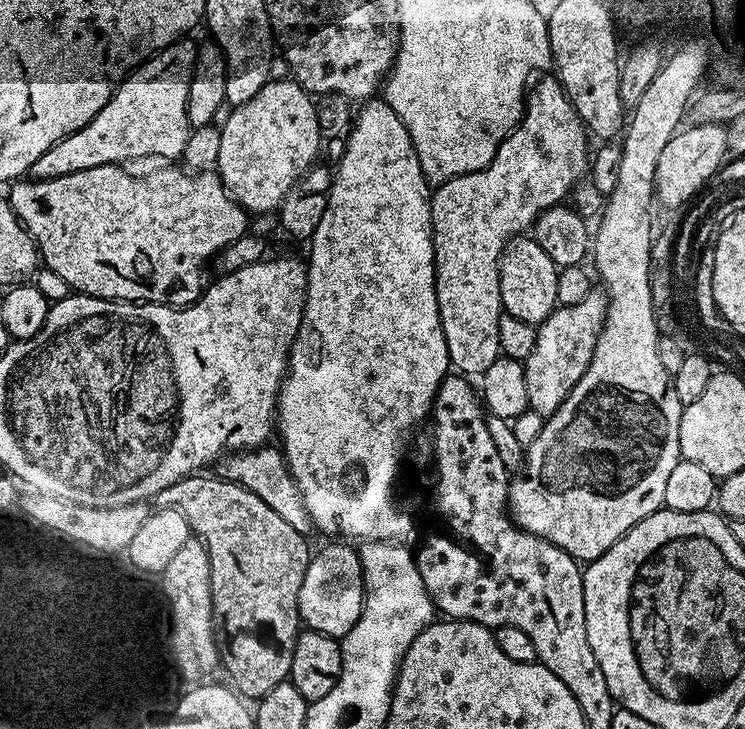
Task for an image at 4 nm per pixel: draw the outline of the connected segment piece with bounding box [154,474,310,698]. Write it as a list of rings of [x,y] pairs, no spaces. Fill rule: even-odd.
[[[193,474],[182,478],[178,482],[174,482],[174,486],[166,486],[166,490],[159,492],[154,500],[157,505],[171,506],[180,511],[186,518],[191,535],[199,536],[206,546],[206,550],[210,554],[212,570],[212,606],[216,610],[217,617],[222,621],[223,635],[225,632],[229,636],[228,644],[226,640],[226,651],[222,656],[223,671],[228,671],[229,678],[227,677],[227,679],[230,681],[231,687],[241,697],[249,698],[248,696],[253,696],[253,698],[259,698],[270,694],[270,690],[274,690],[274,686],[278,686],[283,680],[289,679],[292,671],[294,646],[302,631],[302,621],[298,610],[298,590],[302,590],[302,578],[306,578],[310,551],[308,552],[308,544],[304,541],[307,540],[305,533],[294,530],[294,526],[290,526],[275,510],[270,510],[270,506],[266,506],[266,502],[262,502],[262,498],[258,498],[258,494],[246,490],[241,484],[235,484],[233,480],[221,480],[215,474],[204,475],[208,474]]]

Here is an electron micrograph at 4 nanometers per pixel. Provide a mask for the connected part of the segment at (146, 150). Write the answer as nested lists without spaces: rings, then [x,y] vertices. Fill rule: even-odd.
[[[181,38],[175,40],[170,46],[148,57],[139,68],[129,71],[124,79],[115,85],[110,102],[82,126],[74,134],[62,138],[38,162],[34,162],[30,176],[33,180],[50,180],[58,178],[62,174],[74,174],[78,170],[90,170],[94,166],[106,166],[107,164],[123,165],[124,160],[144,160],[147,156],[161,156],[161,161],[172,162],[175,158],[183,157],[188,141],[190,125],[186,118],[186,98],[190,90],[190,78],[196,61],[197,41]]]

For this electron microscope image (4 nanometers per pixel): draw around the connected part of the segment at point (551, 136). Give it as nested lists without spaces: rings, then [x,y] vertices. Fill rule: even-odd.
[[[544,74],[531,85],[530,91],[526,96],[524,105],[524,114],[520,117],[520,122],[516,129],[508,135],[498,146],[496,157],[488,163],[486,167],[477,172],[462,174],[458,178],[450,178],[442,185],[439,185],[432,192],[432,245],[436,251],[436,297],[438,298],[438,314],[442,322],[442,330],[446,334],[446,346],[448,347],[448,359],[451,367],[460,374],[483,374],[501,355],[500,343],[498,342],[498,322],[502,315],[500,296],[499,296],[499,268],[500,260],[503,258],[504,248],[513,240],[513,237],[519,237],[527,233],[536,219],[540,217],[541,212],[547,208],[555,208],[561,203],[560,200],[580,179],[585,179],[586,173],[590,168],[590,148],[588,152],[587,144],[590,141],[589,133],[586,131],[580,116],[574,110],[570,98],[564,93],[564,87],[555,75]]]

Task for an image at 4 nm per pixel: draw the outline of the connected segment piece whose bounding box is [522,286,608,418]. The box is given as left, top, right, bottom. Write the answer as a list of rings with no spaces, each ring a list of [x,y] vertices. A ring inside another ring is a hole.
[[[594,286],[590,294],[582,298],[582,302],[559,305],[539,323],[534,350],[530,350],[530,354],[522,361],[526,374],[526,398],[531,411],[545,418],[552,416],[570,390],[574,390],[578,378],[582,378],[586,366],[590,364],[607,313],[608,294],[603,287]]]

